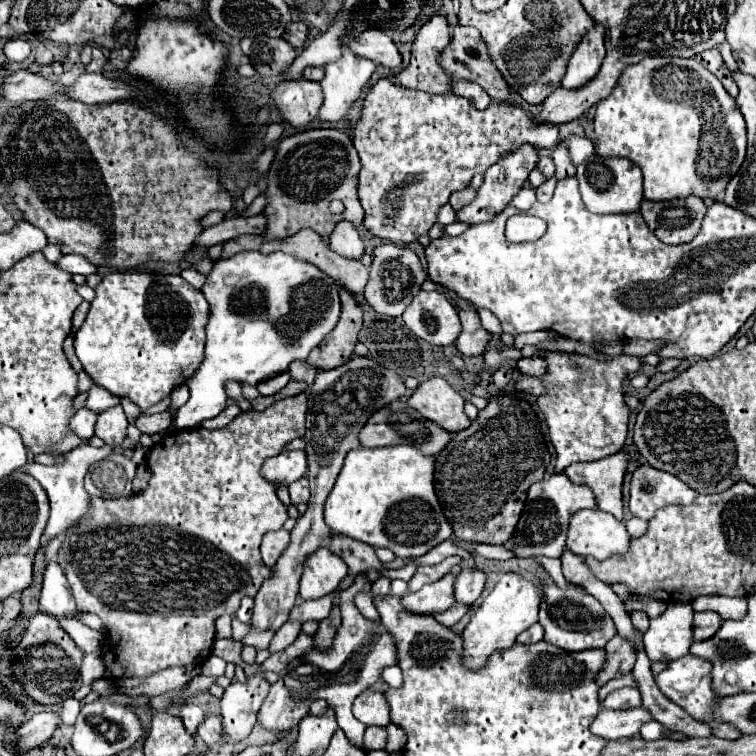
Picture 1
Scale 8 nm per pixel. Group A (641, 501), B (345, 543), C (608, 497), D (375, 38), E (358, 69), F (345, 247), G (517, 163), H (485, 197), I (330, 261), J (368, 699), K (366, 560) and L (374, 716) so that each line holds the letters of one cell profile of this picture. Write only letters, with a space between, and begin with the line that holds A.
A
B K
C
D
E
F
G H
I
J L

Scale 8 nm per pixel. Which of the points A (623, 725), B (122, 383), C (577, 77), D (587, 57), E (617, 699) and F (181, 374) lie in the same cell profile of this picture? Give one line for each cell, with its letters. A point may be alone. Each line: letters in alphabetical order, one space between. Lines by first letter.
A
B F
C D
E

